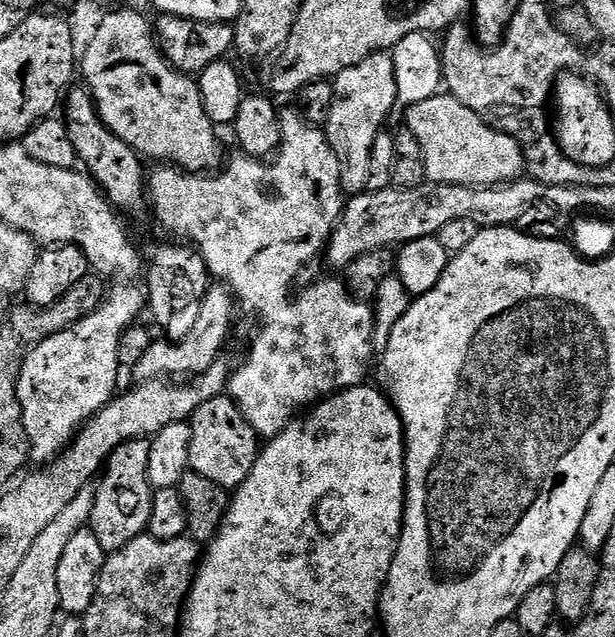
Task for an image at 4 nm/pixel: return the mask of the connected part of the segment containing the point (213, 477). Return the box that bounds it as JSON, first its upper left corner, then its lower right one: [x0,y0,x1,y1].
[188,394,261,490]

